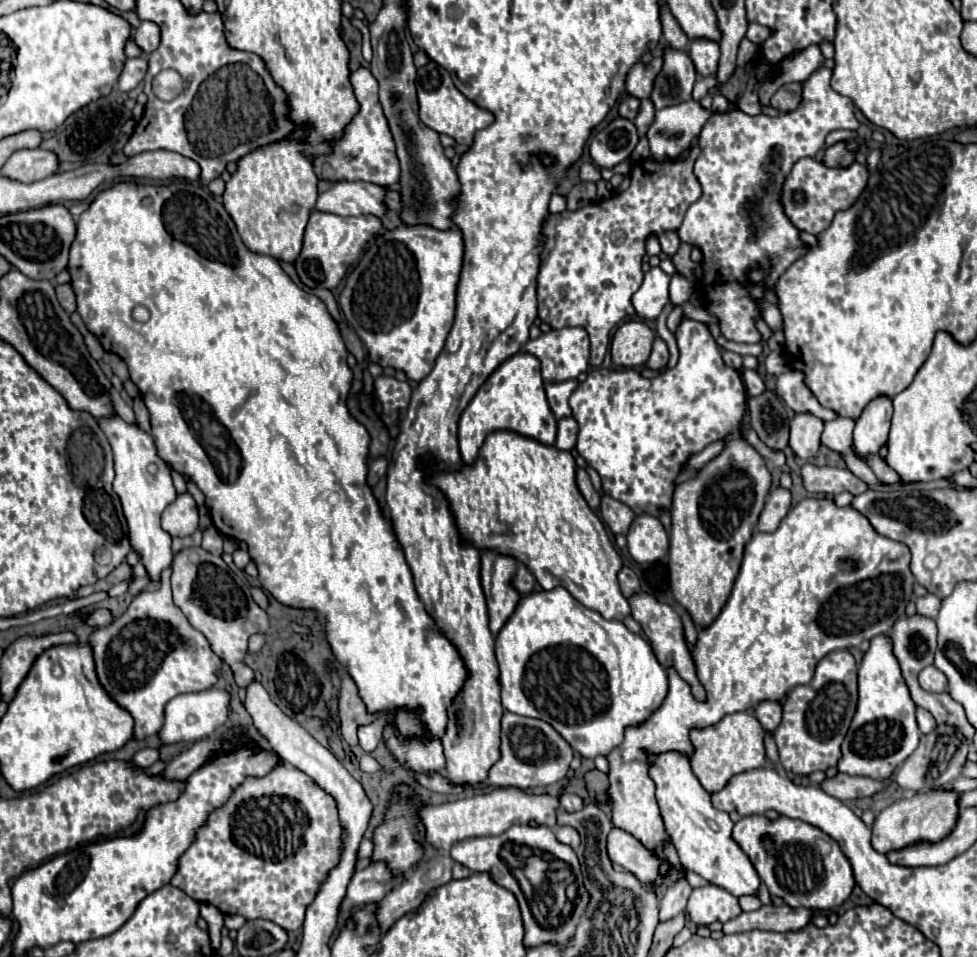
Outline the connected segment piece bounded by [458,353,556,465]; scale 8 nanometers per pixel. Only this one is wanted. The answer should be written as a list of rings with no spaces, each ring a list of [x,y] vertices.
[[[518,353],[508,361],[504,361],[490,375],[490,379],[478,389],[474,399],[464,409],[458,425],[458,441],[460,441],[460,455],[466,465],[472,465],[478,459],[480,447],[484,445],[486,437],[494,431],[514,431],[522,437],[536,439],[544,445],[554,445],[556,417],[548,407],[540,365],[534,355]]]

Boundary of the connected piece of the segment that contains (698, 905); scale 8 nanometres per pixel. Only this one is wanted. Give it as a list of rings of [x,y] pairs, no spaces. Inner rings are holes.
[[[706,885],[706,887],[698,887],[692,891],[686,913],[696,925],[708,927],[714,921],[726,923],[738,917],[742,909],[738,907],[738,899],[726,893],[726,889],[720,889],[716,885]]]

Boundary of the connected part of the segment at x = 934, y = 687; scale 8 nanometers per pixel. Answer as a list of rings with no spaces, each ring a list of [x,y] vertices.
[[[928,665],[926,669],[922,669],[918,675],[918,681],[922,689],[932,691],[932,693],[940,693],[946,689],[946,675],[938,671],[934,665]]]

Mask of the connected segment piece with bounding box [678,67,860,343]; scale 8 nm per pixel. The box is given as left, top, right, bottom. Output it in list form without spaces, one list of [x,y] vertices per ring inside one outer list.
[[[822,67],[816,73],[812,73],[804,81],[802,105],[798,105],[798,109],[790,113],[776,115],[776,117],[770,117],[770,115],[750,117],[742,113],[740,109],[730,113],[714,113],[698,137],[698,145],[702,153],[694,165],[694,175],[698,177],[704,193],[686,211],[684,223],[678,229],[678,237],[680,241],[692,243],[702,249],[704,275],[696,283],[696,295],[708,307],[708,311],[720,319],[720,331],[730,341],[758,343],[762,339],[754,325],[754,319],[758,317],[754,299],[762,297],[762,287],[748,281],[750,267],[756,263],[762,263],[766,267],[772,265],[772,273],[768,277],[768,285],[772,289],[776,279],[790,267],[790,263],[802,257],[802,253],[806,251],[806,247],[802,247],[798,239],[798,229],[790,225],[788,217],[782,213],[782,205],[778,205],[778,193],[780,193],[782,181],[790,173],[794,161],[802,157],[814,157],[824,147],[824,139],[830,131],[834,129],[856,131],[860,125],[854,117],[852,99],[838,95],[830,87],[830,77],[832,77],[832,71],[828,67]]]

